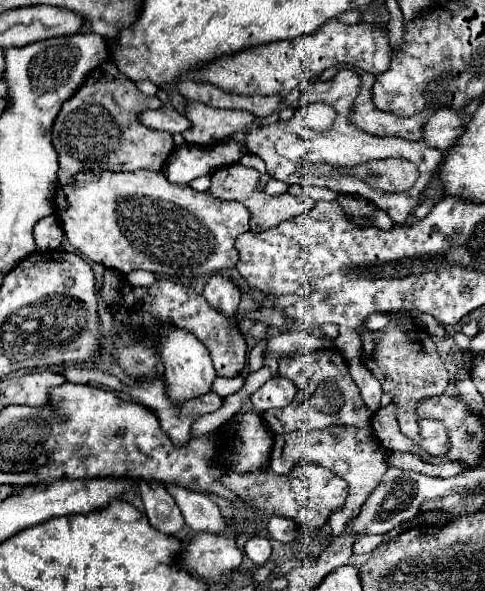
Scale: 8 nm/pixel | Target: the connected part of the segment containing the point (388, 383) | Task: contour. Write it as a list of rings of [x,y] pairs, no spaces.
[[[391,313],[391,323],[383,331],[365,331],[363,339],[363,361],[369,371],[379,379],[385,393],[389,393],[397,404],[397,421],[403,435],[423,447],[433,457],[445,457],[449,451],[449,437],[446,430],[438,430],[438,423],[425,423],[417,416],[417,405],[426,398],[441,395],[446,390],[449,375],[445,363],[435,353],[435,343],[431,335],[411,321],[407,325],[397,325],[395,317],[407,317],[405,313]]]

